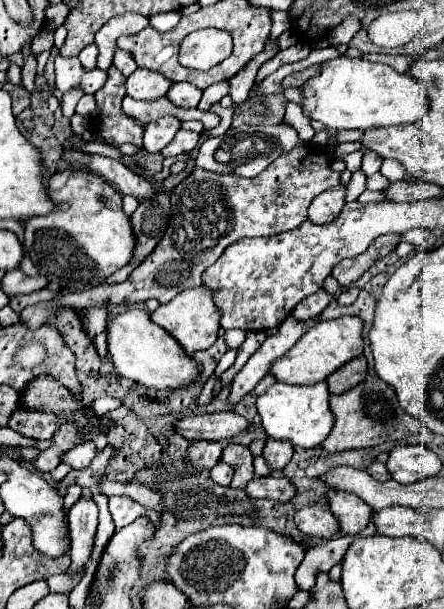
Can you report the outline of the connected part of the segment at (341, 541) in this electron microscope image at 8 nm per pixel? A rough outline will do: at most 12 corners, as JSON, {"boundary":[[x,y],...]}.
{"boundary":[[354,537],[320,541],[296,571],[298,587],[310,591],[320,573],[342,561]]}

